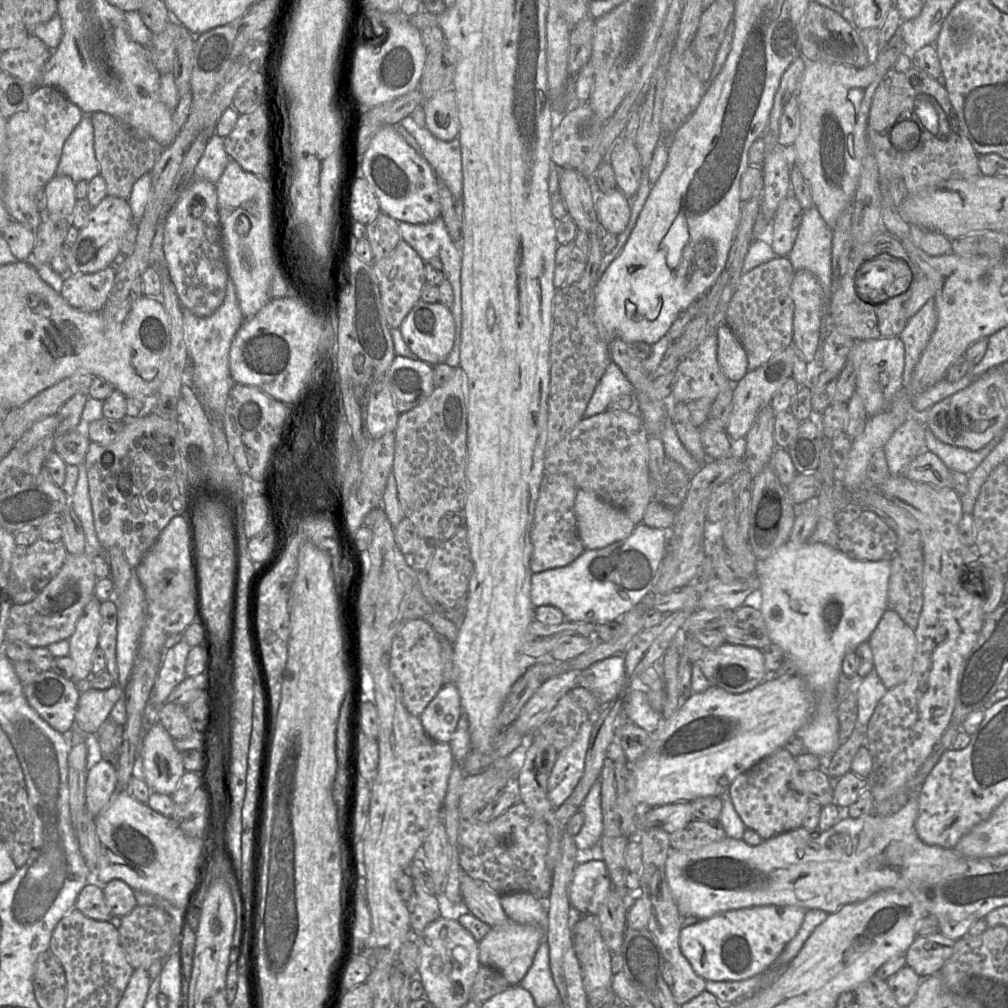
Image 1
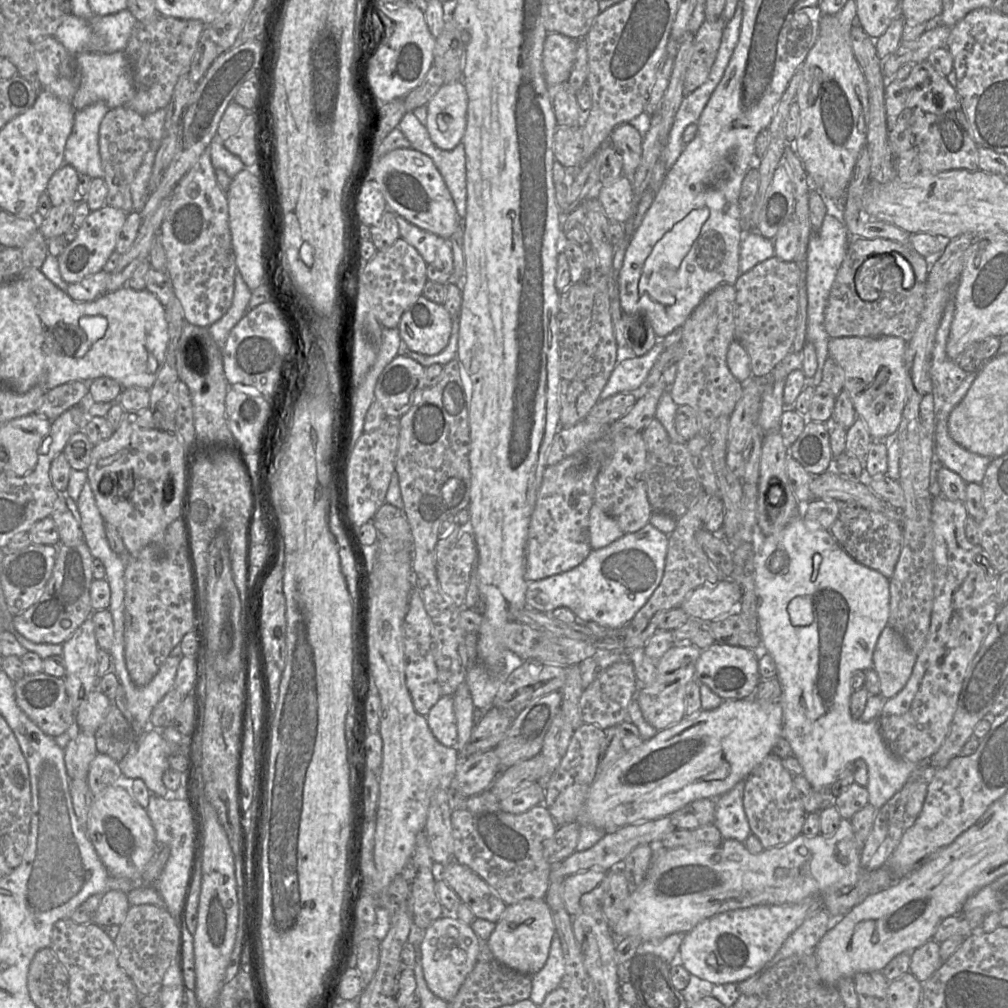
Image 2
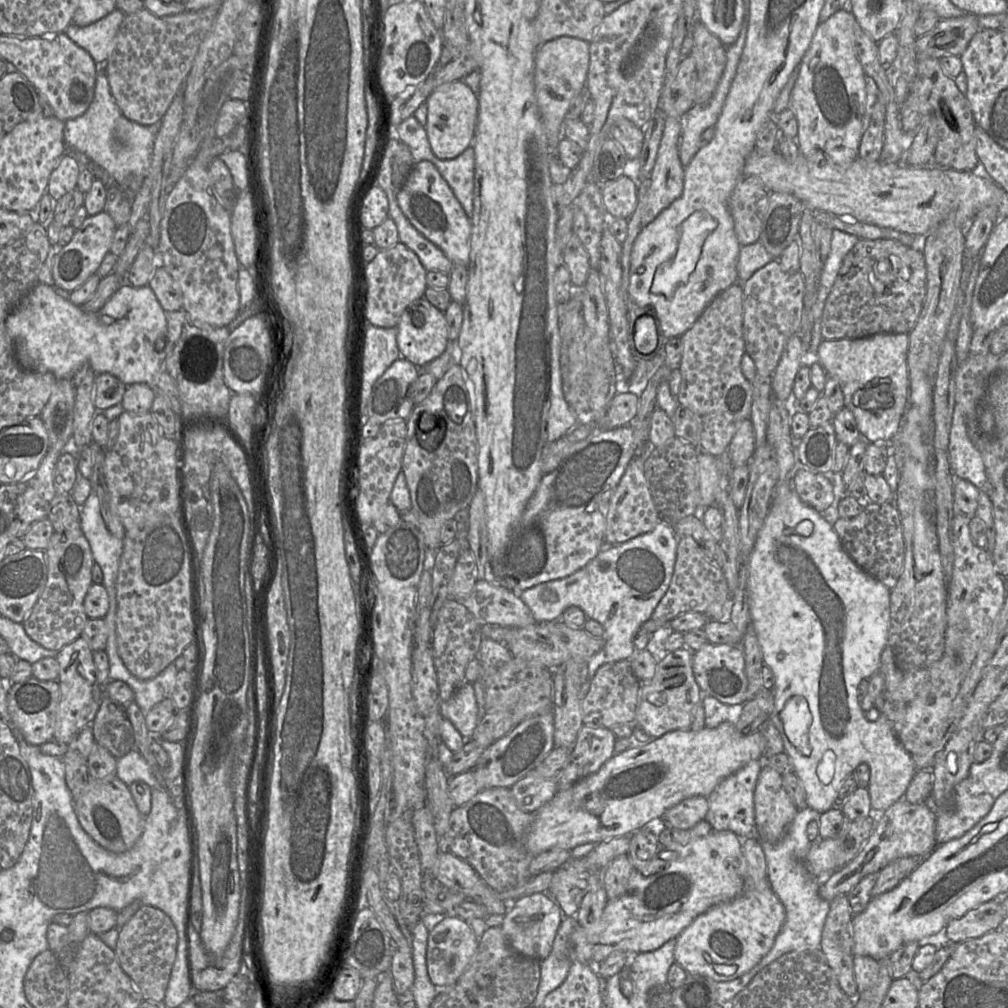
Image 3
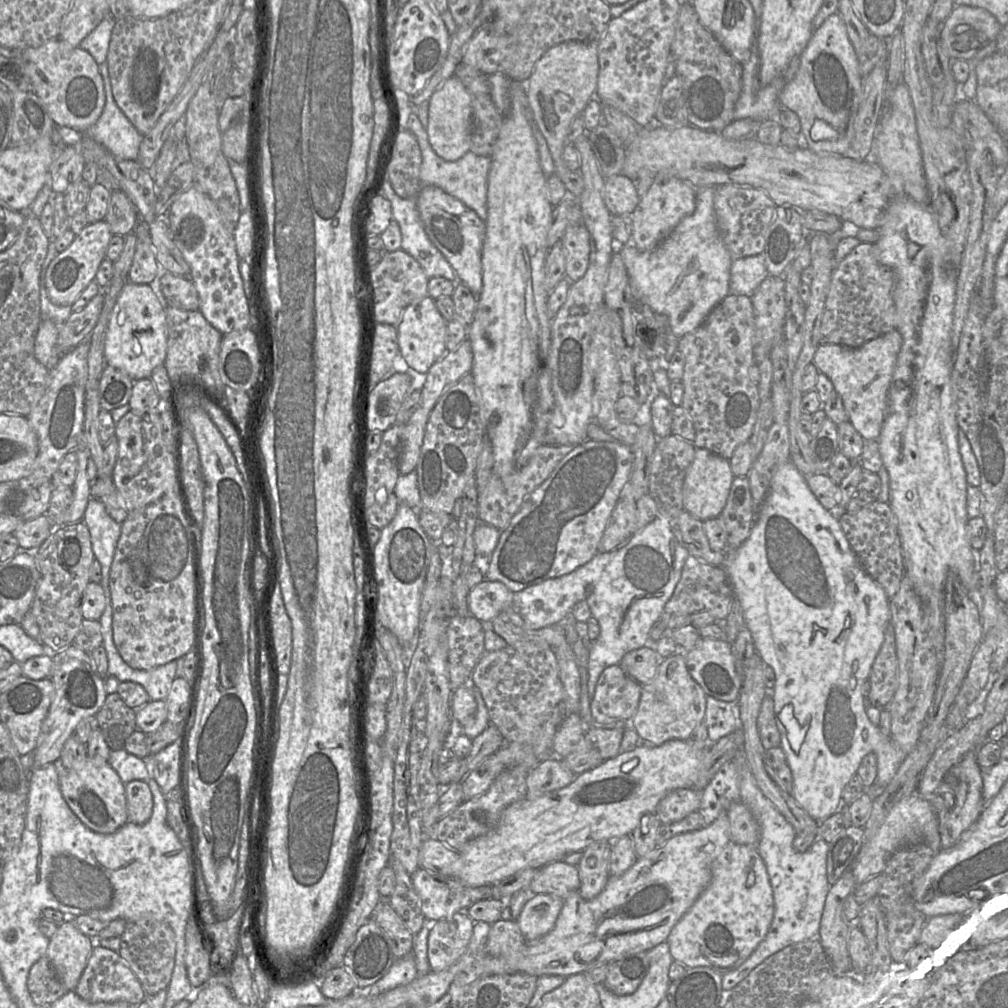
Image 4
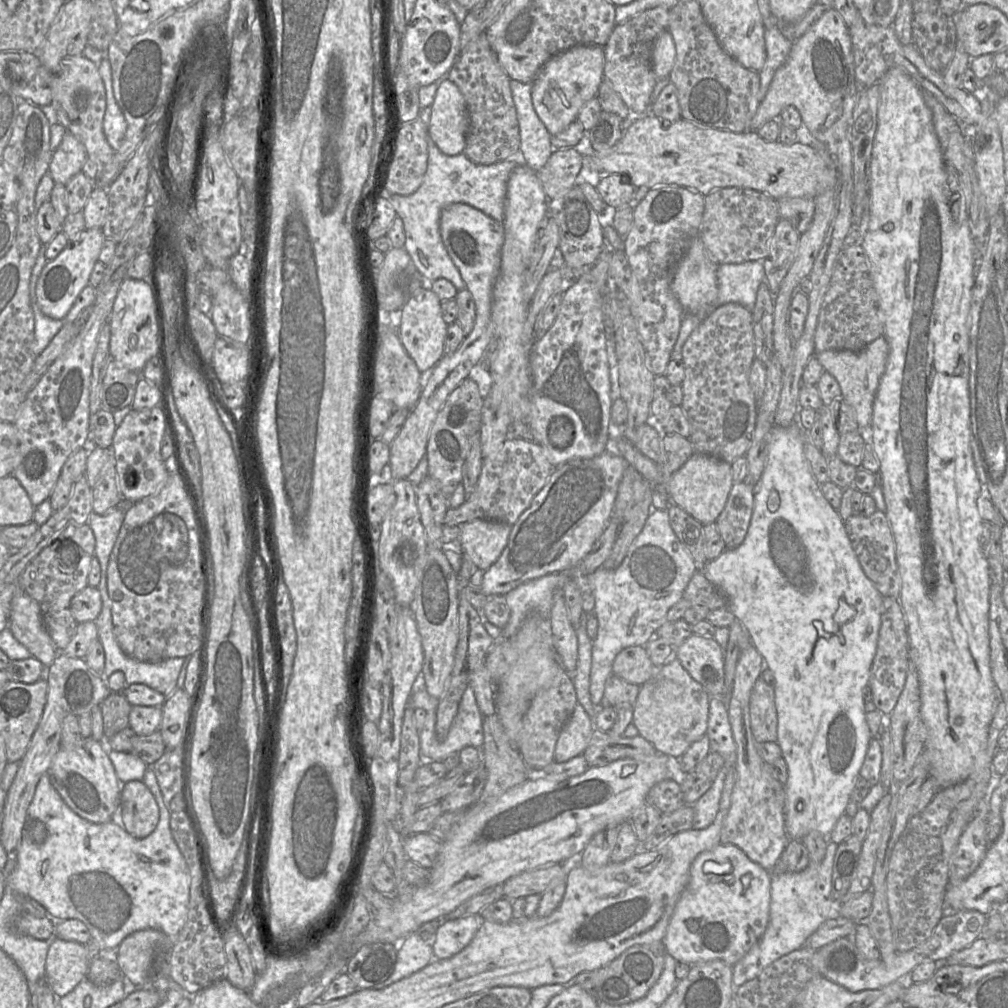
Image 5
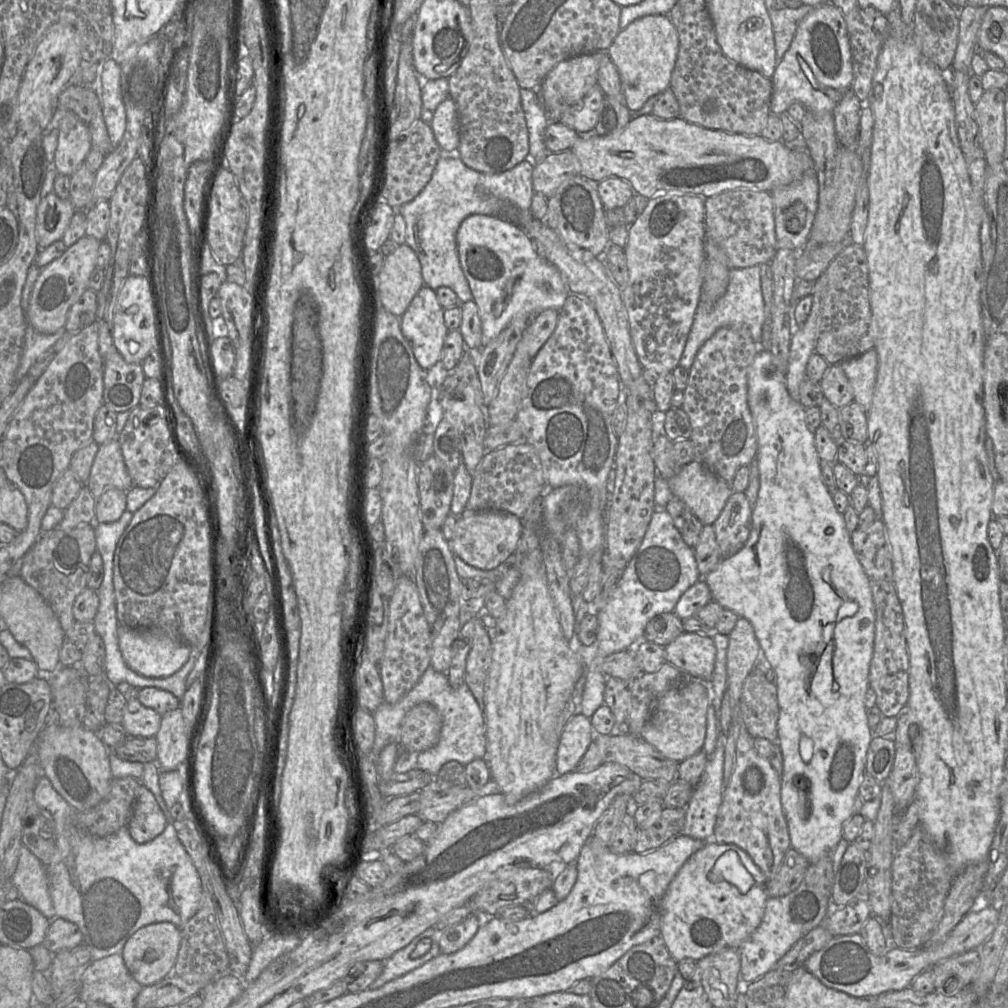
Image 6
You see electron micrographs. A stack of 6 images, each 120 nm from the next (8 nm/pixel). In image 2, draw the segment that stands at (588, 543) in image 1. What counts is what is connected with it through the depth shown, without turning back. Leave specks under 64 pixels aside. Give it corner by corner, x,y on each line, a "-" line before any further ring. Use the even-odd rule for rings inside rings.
595,503
589,512
589,531
592,550
604,548
624,534
616,521

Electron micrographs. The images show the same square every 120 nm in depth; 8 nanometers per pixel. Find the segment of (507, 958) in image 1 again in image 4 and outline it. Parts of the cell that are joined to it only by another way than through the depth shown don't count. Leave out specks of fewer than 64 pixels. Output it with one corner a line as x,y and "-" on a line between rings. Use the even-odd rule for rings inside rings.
535,894
525,903
516,921
526,941
534,941
553,929
563,903
563,899
549,894

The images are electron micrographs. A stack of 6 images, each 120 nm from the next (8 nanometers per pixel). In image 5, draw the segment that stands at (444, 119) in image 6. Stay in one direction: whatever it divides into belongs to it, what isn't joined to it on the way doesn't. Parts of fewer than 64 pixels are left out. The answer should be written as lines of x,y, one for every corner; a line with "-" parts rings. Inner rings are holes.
443,79
431,105
428,134
445,155
463,153
469,131
469,114
465,98
457,85

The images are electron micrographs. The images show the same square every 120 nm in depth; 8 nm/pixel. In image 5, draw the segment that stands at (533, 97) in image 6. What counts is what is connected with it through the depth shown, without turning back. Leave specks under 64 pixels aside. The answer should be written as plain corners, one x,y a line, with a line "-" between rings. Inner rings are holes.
511,79
510,87
519,123
520,150
526,164
538,171
554,152
552,135
534,109
531,83

